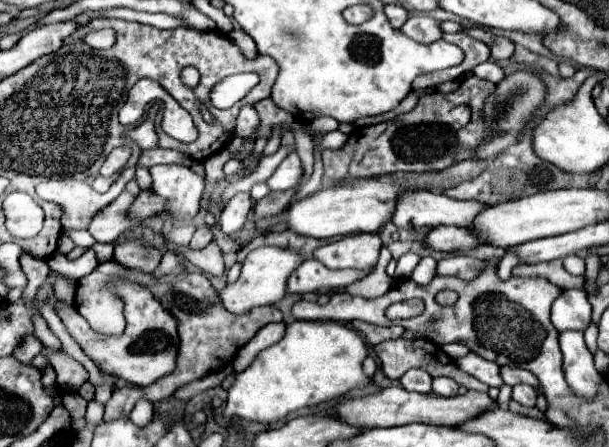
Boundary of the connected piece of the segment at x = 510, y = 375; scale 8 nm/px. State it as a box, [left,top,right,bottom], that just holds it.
[501,365,541,391]

